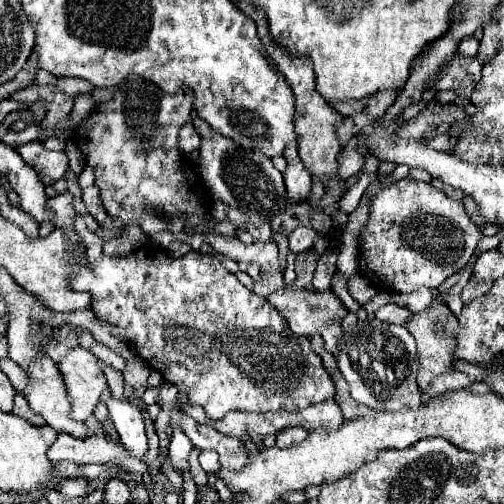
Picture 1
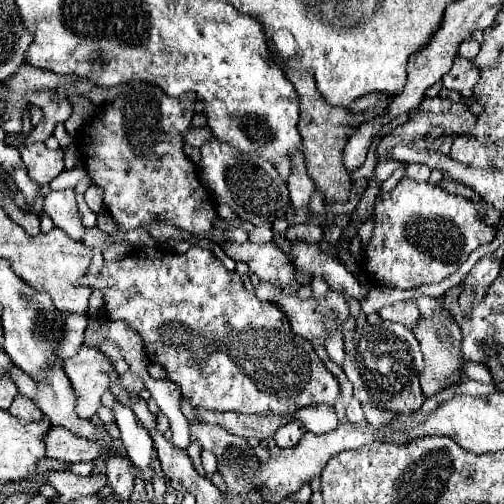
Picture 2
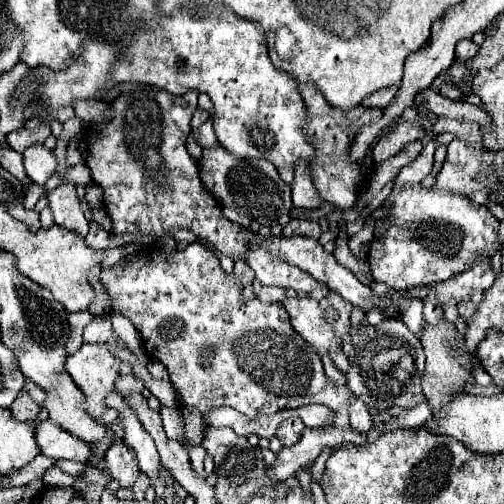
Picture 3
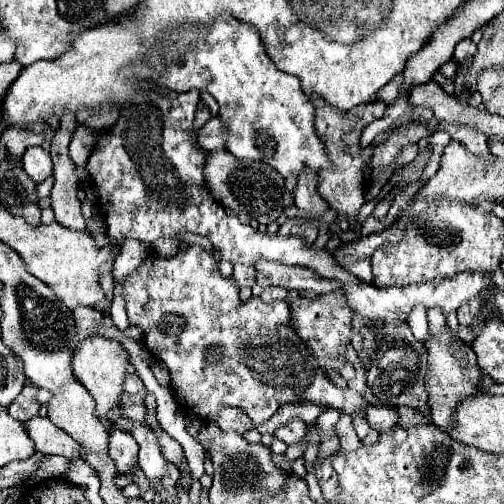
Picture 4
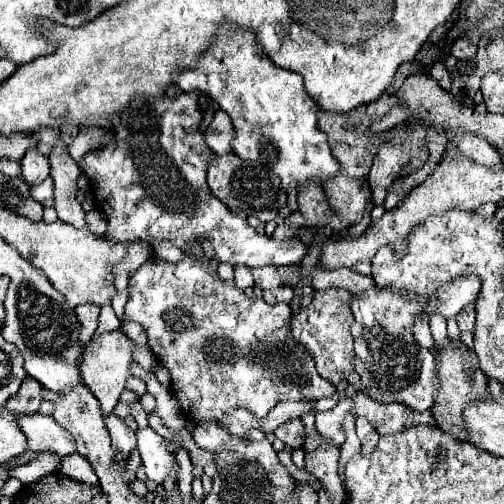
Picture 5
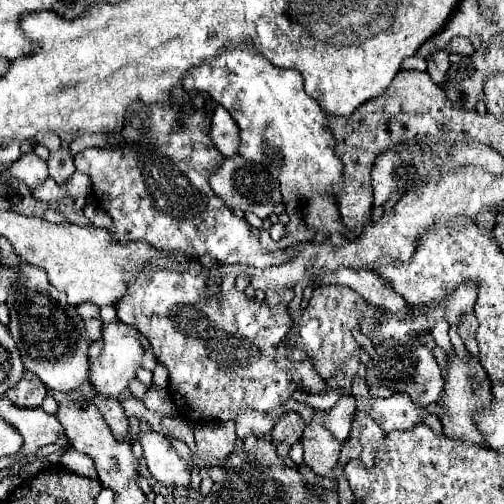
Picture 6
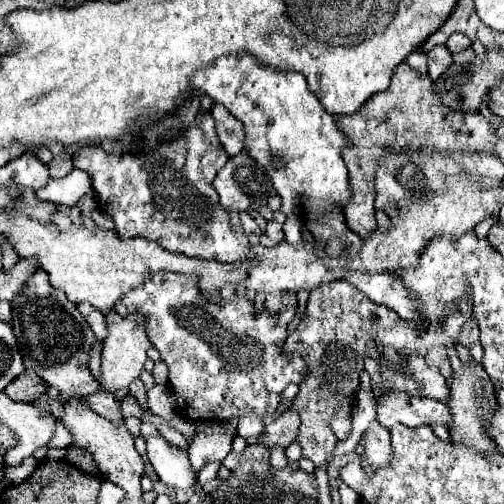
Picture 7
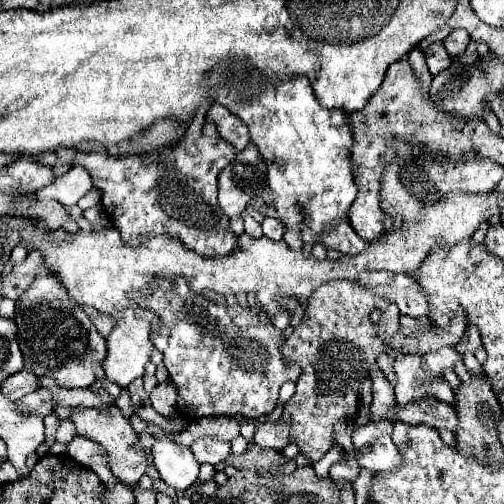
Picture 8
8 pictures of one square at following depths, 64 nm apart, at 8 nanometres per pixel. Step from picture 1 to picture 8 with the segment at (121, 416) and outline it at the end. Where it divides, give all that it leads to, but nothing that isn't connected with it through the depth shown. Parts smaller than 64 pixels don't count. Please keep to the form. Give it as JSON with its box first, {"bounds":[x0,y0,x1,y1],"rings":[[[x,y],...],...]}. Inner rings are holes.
{"bounds":[150,438,200,490],"rings":[[[156,438],[150,452],[160,478],[176,490],[186,490],[198,480],[200,466],[196,466],[196,460],[188,446]]]}

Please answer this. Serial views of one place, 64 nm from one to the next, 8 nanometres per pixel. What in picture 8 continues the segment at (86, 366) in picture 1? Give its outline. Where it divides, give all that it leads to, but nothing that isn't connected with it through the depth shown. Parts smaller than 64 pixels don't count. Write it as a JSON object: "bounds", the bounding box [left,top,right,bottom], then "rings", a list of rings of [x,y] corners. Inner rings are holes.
{"bounds":[102,308,156,388],"rings":[[[132,308],[124,310],[116,318],[116,326],[112,328],[110,336],[106,338],[108,354],[102,362],[102,368],[110,382],[118,384],[120,388],[126,388],[132,380],[136,380],[144,374],[144,364],[146,364],[146,360],[150,360],[150,352],[154,350],[154,344],[150,342],[150,330],[152,330],[154,322],[156,322],[156,316],[150,310],[132,310]]]}

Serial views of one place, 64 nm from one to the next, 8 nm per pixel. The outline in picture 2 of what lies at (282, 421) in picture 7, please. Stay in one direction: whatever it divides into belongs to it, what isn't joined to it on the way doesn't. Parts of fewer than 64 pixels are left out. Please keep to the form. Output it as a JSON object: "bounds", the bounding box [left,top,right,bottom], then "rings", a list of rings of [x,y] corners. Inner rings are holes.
{"bounds":[274,422,304,448],"rings":[[[290,422],[274,434],[274,440],[280,448],[288,448],[288,446],[294,446],[302,436],[304,436],[304,430],[296,422]]]}

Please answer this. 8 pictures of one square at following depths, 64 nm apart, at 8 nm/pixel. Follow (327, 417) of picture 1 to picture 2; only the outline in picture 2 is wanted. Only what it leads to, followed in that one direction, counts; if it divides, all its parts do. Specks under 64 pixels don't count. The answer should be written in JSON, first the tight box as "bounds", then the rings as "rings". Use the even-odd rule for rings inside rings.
{"bounds":[292,406,338,432],"rings":[[[312,406],[292,412],[292,420],[302,422],[302,426],[310,432],[330,432],[338,426],[338,416],[332,406]]]}

